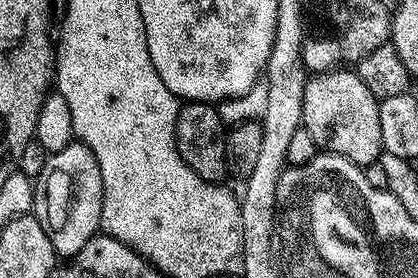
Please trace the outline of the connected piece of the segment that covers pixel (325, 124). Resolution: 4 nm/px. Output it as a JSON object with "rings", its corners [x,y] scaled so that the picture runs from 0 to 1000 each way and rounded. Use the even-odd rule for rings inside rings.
{"rings":[[[787,252],[744,270],[727,309],[727,410],[722,457],[756,496],[763,536],[787,536],[801,561],[833,568],[859,597],[907,586],[916,550],[909,496],[907,363],[871,309],[854,255]]]}

